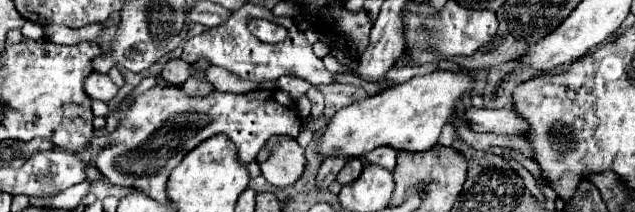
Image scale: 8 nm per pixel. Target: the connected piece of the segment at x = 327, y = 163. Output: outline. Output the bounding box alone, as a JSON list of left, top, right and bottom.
[317,157,347,187]

